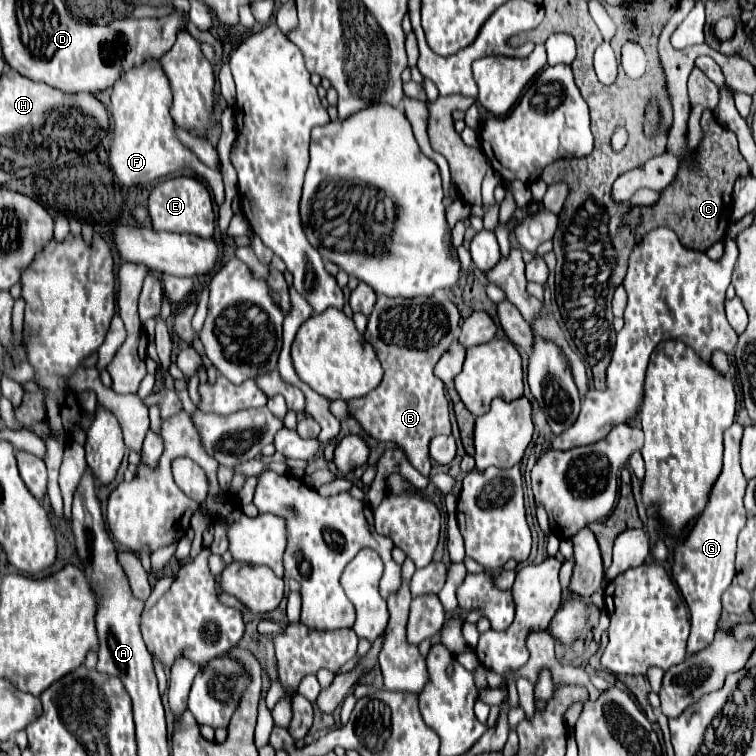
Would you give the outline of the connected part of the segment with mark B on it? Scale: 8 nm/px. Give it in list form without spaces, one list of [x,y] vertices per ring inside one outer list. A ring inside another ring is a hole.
[[[380,296],[364,332],[364,338],[374,346],[384,368],[384,380],[364,398],[350,400],[352,416],[372,438],[400,446],[408,462],[425,477],[429,477],[432,470],[428,440],[438,434],[450,434],[450,406],[444,384],[434,376],[434,364],[454,340],[458,320],[460,314],[456,306],[442,296],[408,300]]]

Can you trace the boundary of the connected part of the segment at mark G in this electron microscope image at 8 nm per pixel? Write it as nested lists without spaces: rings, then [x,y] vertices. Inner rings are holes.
[[[734,422],[728,430],[724,430],[724,466],[714,482],[706,508],[698,516],[696,524],[684,538],[684,542],[674,546],[674,564],[672,564],[672,576],[674,582],[678,584],[688,610],[690,610],[690,620],[692,620],[692,632],[688,638],[688,652],[698,652],[706,648],[714,632],[718,628],[720,620],[720,596],[722,592],[730,586],[734,578],[734,556],[736,556],[736,538],[740,530],[746,524],[746,508],[742,504],[744,490],[746,490],[746,478],[740,470],[740,460],[738,460],[738,450],[740,450],[740,440],[742,440],[742,426]]]

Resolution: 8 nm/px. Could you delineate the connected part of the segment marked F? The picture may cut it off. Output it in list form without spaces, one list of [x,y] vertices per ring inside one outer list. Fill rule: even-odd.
[[[148,58],[136,70],[124,72],[112,88],[112,106],[110,116],[114,124],[114,142],[110,146],[110,168],[116,174],[116,180],[122,186],[150,184],[162,176],[192,170],[204,178],[216,198],[216,204],[224,204],[224,184],[218,170],[208,168],[198,160],[198,156],[186,148],[174,130],[174,120],[170,116],[172,108],[172,90],[170,82],[160,66],[160,60]]]

